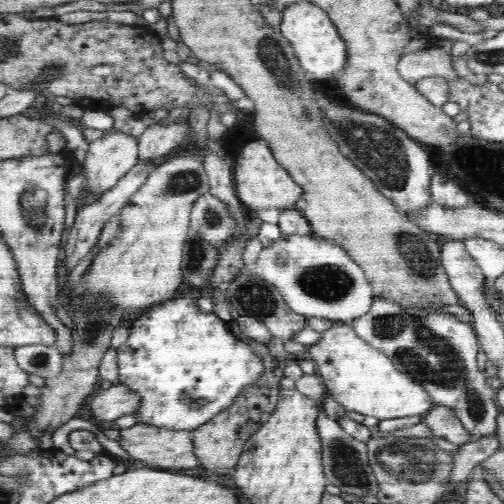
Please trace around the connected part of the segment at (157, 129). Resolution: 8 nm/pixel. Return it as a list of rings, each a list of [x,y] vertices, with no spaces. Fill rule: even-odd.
[[[154,124],[138,137],[139,161],[156,160],[158,156],[169,154],[184,142],[184,134],[188,130],[188,124]]]

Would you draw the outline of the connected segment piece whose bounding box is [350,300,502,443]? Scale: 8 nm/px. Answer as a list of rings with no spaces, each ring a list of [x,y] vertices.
[[[377,300],[371,305],[367,314],[356,318],[350,326],[356,335],[369,346],[387,354],[399,372],[408,374],[416,382],[419,382],[428,391],[434,404],[452,409],[464,429],[472,435],[470,443],[474,442],[476,438],[490,436],[494,432],[498,434],[497,416],[499,414],[495,397],[502,382],[498,376],[489,378],[486,372],[480,372],[478,369],[479,343],[471,323],[466,324],[452,314],[428,313],[428,311],[420,309],[402,309],[401,306]]]

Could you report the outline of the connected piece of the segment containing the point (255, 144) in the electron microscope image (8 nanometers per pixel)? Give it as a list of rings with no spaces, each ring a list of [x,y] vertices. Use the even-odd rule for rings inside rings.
[[[250,141],[238,152],[236,166],[233,170],[233,184],[237,197],[244,204],[247,212],[254,213],[267,208],[290,209],[303,196],[303,186],[291,177],[291,174],[280,166],[279,161],[267,144],[262,141]]]

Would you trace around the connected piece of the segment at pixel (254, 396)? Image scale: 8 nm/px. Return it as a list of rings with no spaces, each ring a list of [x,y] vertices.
[[[265,369],[261,378],[254,380],[249,386],[242,387],[240,394],[233,402],[214,415],[208,422],[198,426],[192,434],[192,443],[195,444],[195,454],[198,455],[200,466],[206,474],[230,474],[238,462],[238,458],[244,452],[245,443],[260,428],[261,424],[272,414],[276,406],[278,394],[279,375]]]

